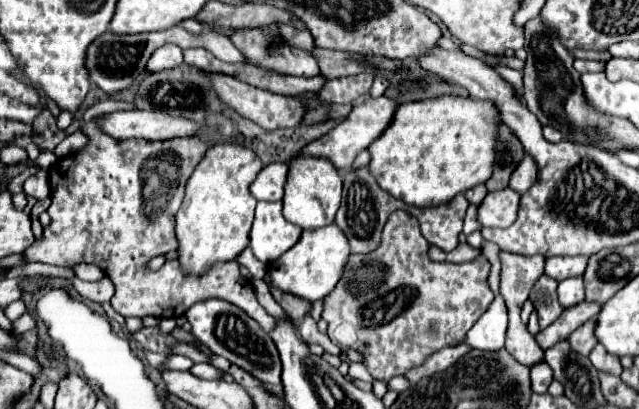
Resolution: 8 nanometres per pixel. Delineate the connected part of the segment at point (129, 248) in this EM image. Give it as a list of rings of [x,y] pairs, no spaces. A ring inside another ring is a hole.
[[[87,122],[83,128],[87,136],[87,144],[73,154],[59,158],[49,168],[49,186],[51,186],[51,206],[47,208],[51,216],[51,224],[43,230],[43,238],[35,240],[33,246],[25,250],[29,262],[47,262],[57,266],[75,266],[79,262],[97,264],[115,284],[117,297],[111,299],[111,305],[121,316],[153,316],[153,318],[179,318],[191,308],[195,302],[203,302],[205,298],[221,298],[237,308],[245,310],[265,332],[271,332],[277,326],[277,320],[267,314],[267,310],[259,304],[253,284],[239,274],[237,262],[219,262],[211,274],[203,274],[203,278],[183,278],[179,274],[177,262],[167,262],[157,272],[147,272],[143,266],[149,258],[165,254],[165,250],[175,250],[175,232],[173,220],[181,206],[185,182],[191,172],[199,164],[199,160],[207,152],[207,144],[197,138],[173,138],[165,142],[153,140],[115,140],[101,132],[95,122]]]

